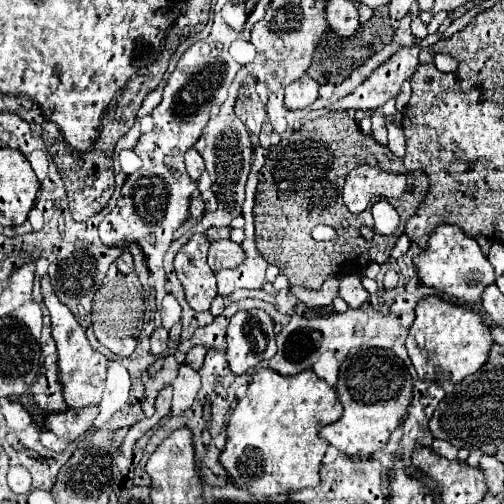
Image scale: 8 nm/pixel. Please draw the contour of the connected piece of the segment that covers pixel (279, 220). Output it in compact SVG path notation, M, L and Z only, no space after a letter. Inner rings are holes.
M335 110L325 116L319 116L307 124L303 124L297 132L293 132L289 138L281 140L277 146L269 148L269 156L265 160L265 166L259 170L259 186L257 186L257 196L255 196L255 242L261 252L261 256L269 262L275 264L291 282L291 286L303 286L309 290L321 288L323 280L331 274L345 276L345 274L361 274L371 262L385 264L389 260L391 248L395 246L399 234L393 236L381 236L373 234L371 240L361 236L361 228L369 226L373 228L373 218L371 212L365 210L361 214L351 214L347 212L343 200L341 200L341 188L343 180L347 174L357 168L357 166L375 166L385 172L405 172L403 160L397 158L387 146L381 146L373 140L373 136L365 136L357 122L349 116L345 110ZM319 224L329 224L339 232L339 242L327 244L327 242L317 242L311 236L311 230Z

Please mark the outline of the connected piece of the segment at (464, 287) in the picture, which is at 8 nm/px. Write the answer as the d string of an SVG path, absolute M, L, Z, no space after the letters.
M443 224L433 230L429 238L429 248L415 256L415 266L419 280L425 286L431 286L441 294L459 300L459 304L479 306L483 288L487 288L487 284L495 284L495 270L481 252L479 244L473 238L465 236L461 228L451 224Z

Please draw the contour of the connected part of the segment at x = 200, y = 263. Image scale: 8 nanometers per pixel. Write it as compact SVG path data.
M195 234L175 256L175 272L185 288L189 306L197 312L205 312L211 306L215 292L215 274L207 264L209 240L205 234Z

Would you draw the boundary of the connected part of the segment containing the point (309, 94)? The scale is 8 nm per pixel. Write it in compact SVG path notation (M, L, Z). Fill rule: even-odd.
M303 76L285 88L285 106L291 110L307 108L317 100L319 84L311 76Z

